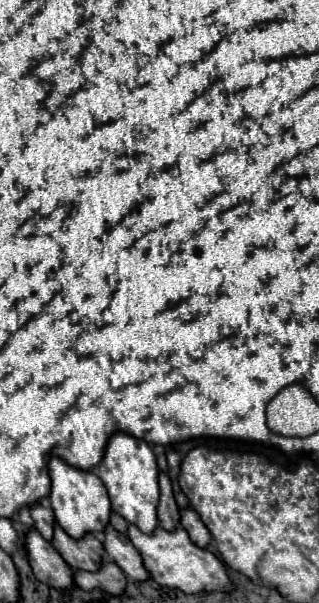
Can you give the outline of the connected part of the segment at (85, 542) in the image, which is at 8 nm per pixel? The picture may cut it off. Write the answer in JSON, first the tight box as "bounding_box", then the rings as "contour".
{"bounding_box":[52,525,104,571],"contour":[[[56,525],[52,545],[76,571],[98,571],[102,567],[104,549],[94,535],[86,535],[84,539],[72,539],[60,525]]]}

